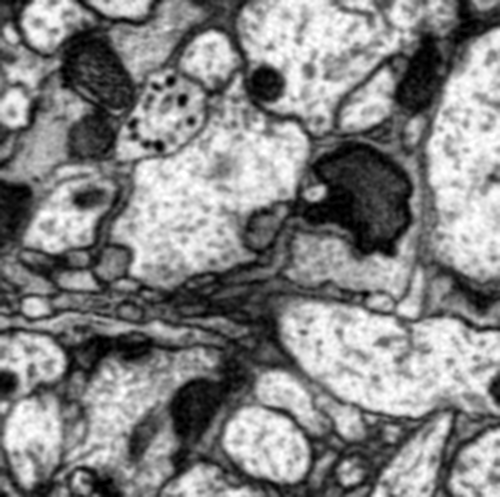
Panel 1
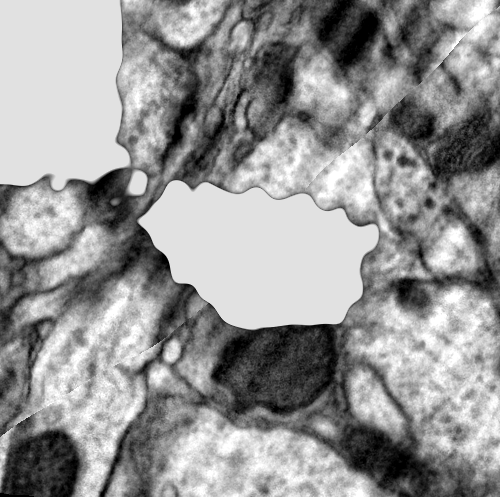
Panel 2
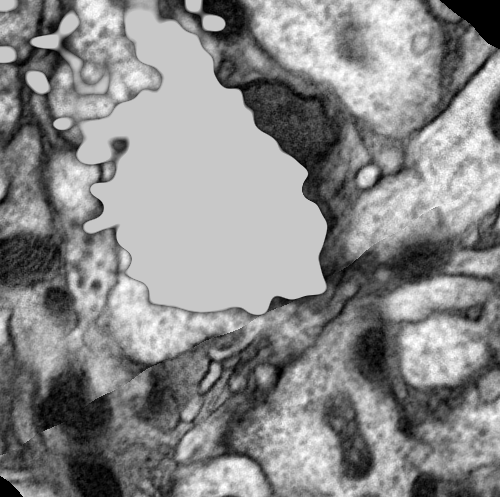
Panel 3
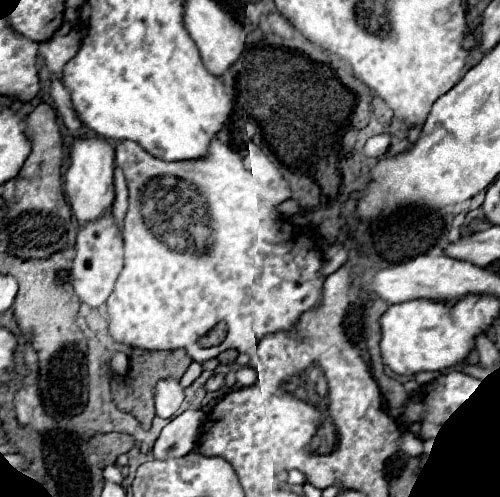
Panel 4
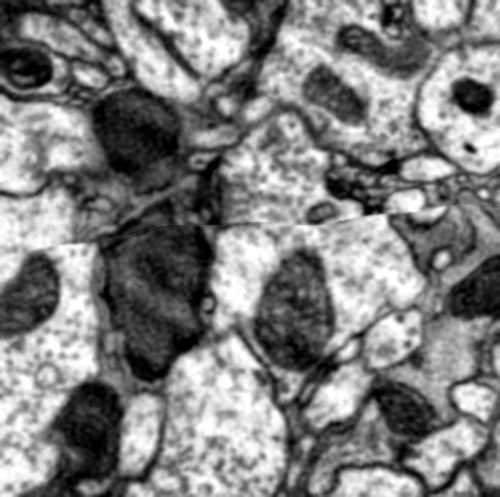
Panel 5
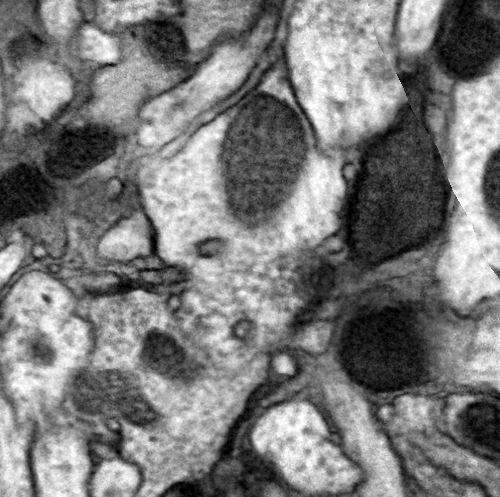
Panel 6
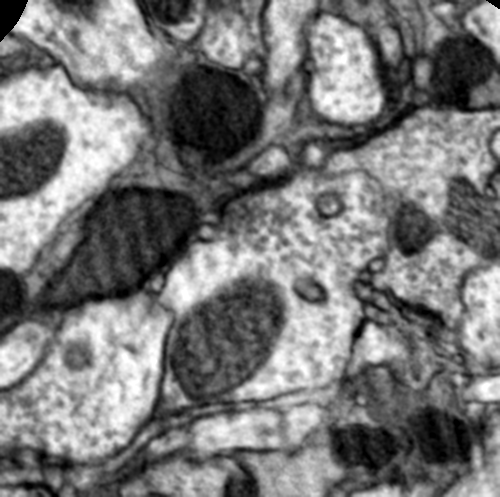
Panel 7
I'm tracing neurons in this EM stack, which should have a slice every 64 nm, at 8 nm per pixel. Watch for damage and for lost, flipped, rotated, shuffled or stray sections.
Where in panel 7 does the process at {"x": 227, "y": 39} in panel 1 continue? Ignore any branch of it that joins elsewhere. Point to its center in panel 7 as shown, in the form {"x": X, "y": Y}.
{"x": 256, "y": 428}

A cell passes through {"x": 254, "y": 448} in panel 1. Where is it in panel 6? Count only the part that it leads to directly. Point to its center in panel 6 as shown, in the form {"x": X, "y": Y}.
{"x": 293, "y": 438}

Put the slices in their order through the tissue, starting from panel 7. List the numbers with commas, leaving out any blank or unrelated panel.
7, 6, 5, 4, 3, 2, 1

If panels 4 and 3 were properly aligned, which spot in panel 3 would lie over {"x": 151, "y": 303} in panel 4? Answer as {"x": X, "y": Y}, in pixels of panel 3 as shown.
{"x": 146, "y": 316}

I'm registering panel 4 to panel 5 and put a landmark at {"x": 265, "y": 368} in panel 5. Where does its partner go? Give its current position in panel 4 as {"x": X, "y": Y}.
{"x": 165, "y": 159}

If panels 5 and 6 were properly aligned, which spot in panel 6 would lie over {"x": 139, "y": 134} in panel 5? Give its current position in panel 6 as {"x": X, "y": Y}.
{"x": 374, "y": 345}

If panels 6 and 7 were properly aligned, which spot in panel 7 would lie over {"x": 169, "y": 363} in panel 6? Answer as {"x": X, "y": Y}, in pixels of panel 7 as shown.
{"x": 409, "y": 217}

